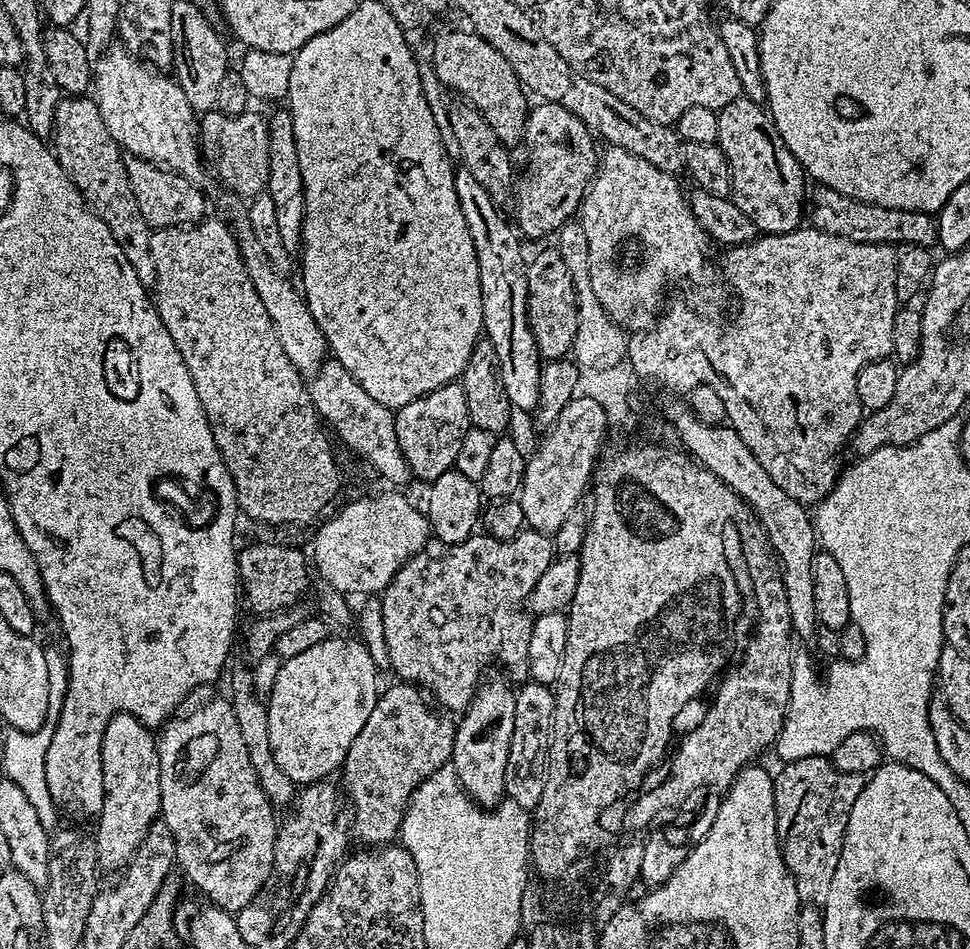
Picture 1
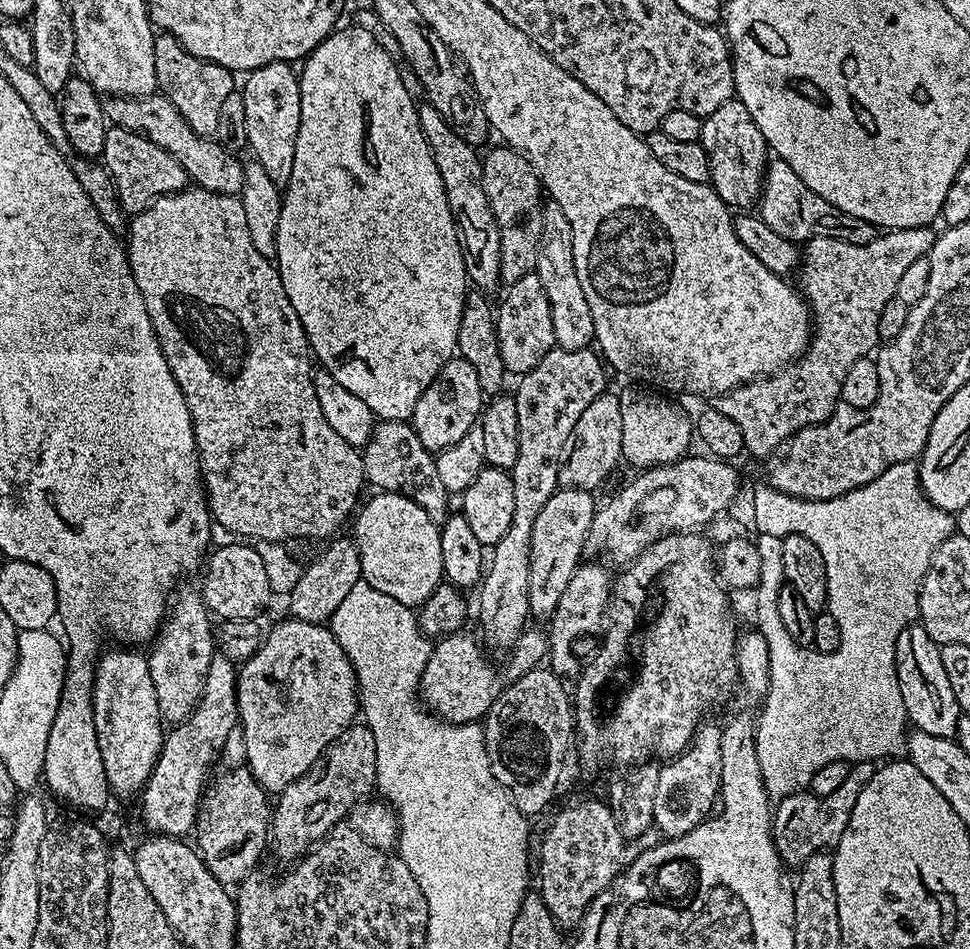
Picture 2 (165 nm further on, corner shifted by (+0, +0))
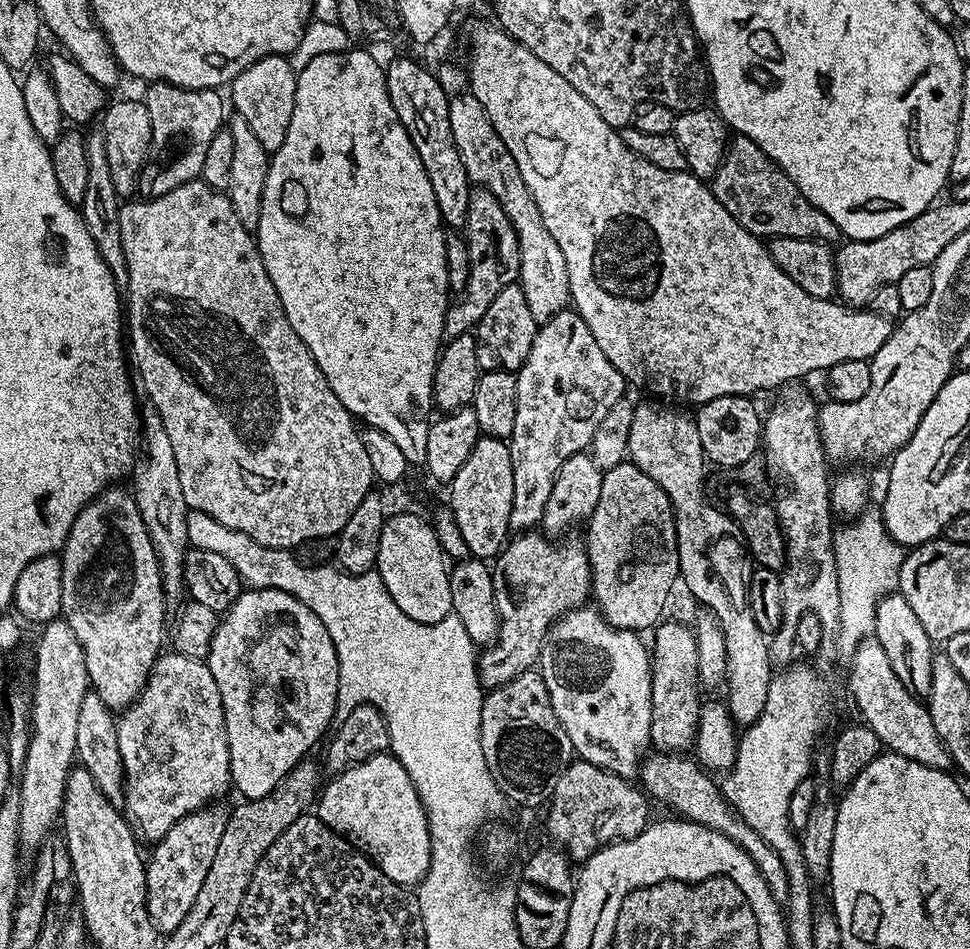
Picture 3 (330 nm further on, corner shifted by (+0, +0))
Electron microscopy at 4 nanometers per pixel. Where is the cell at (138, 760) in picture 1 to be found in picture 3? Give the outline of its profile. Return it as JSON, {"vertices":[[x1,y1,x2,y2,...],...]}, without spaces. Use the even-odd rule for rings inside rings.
{"vertices":[[113,486,105,488,95,500,90,501,89,504,85,504,84,509,78,514,78,518,74,518,74,526,70,526,70,534,66,538,59,557,62,580,61,613,63,619,68,621,70,630,74,630,74,634,84,651,91,691,96,692,98,698,102,698,102,702,106,702,108,708,123,710,140,697,140,692,148,681,148,675,152,673,152,667,156,664,156,657,161,655,162,647,160,648,160,643,166,640,166,634,164,638,164,607,166,607,166,601,164,591,162,590,160,567,158,566,158,558,154,554,154,546,150,542,148,527,142,522,142,514,136,505,135,495,131,491,123,492,120,486]]}

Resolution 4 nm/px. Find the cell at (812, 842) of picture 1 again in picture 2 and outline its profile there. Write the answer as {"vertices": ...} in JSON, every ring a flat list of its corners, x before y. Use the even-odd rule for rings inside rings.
{"vertices":[[870,760,853,763,846,774,846,782,834,790,834,794,814,796,811,791,795,792,782,798,772,813,772,841,778,850,781,861,785,865,799,866,814,854,831,849,842,838,846,826,850,822,850,814,854,810,854,802,858,802,858,794,874,778,877,765]]}

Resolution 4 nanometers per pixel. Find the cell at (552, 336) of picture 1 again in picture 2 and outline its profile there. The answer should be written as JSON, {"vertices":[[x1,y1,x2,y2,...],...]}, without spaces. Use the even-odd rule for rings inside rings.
{"vertices":[[535,271,526,274,526,278,518,278,518,282,507,285,504,301,495,309,496,333,498,334,498,354,502,354,505,373,523,374,534,370,546,354,556,347,554,338,554,321,550,319,550,302,546,298,546,290,542,290,542,282]]}

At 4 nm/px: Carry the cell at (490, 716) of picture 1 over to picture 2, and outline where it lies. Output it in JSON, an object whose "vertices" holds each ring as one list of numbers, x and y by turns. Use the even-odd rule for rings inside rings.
{"vertices":[[555,347,550,350,550,354,546,354,546,358,542,358,542,362,538,362,538,366,534,366,534,370,519,377,520,385,514,389,518,410,518,462,514,462,510,469,514,482,514,518,510,522,510,530,506,530,506,534,502,534,502,538,498,538,498,542,491,549,486,571,478,585,480,628,484,631,482,640,489,649,515,648,517,640,529,627,530,534,534,534,534,521,538,514,542,514,542,506,550,502,560,484,560,466,569,447,574,426,578,418,582,418,582,410,586,410,586,406,594,402,594,398,605,395,604,368,606,369,605,361,591,347,582,350,562,350]]}

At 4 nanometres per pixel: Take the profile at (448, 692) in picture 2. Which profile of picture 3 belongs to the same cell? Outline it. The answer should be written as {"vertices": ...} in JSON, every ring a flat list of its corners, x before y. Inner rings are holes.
{"vertices":[[520,534,509,539,494,560,492,581,500,629,491,645,485,647,478,656,480,683,488,690,518,678,518,674,535,669,540,658,542,642,552,623,572,609,581,607,589,599,592,590,592,571,588,553,581,541,579,544,578,541,572,540,573,538,555,540,543,534,532,535,536,534]]}

